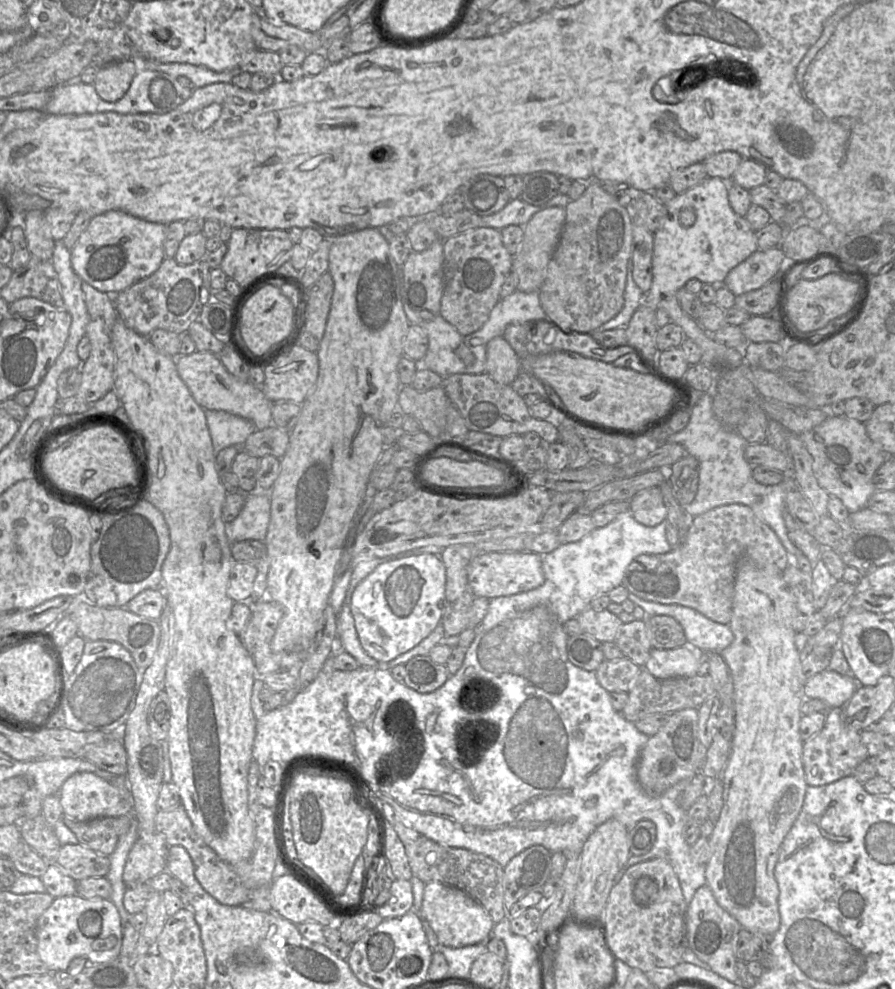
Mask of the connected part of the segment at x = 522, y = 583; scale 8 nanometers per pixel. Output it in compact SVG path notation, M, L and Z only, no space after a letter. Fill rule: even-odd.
M531 551L481 553L467 566L467 576L474 596L488 599L526 592L541 586L544 582L541 556Z

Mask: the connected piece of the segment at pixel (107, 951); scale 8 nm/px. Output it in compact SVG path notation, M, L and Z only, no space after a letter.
M75 894L54 898L36 925L37 952L49 972L67 970L71 961L84 957L91 963L116 959L122 947L122 923L116 906L109 899L83 898Z

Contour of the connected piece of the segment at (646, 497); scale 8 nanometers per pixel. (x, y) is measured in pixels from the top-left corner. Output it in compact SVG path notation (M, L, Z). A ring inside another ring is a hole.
M659 487L640 491L629 500L629 512L637 522L655 527L667 518L667 509Z

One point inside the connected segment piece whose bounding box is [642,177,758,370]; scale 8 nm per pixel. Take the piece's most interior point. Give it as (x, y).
(701, 237)

